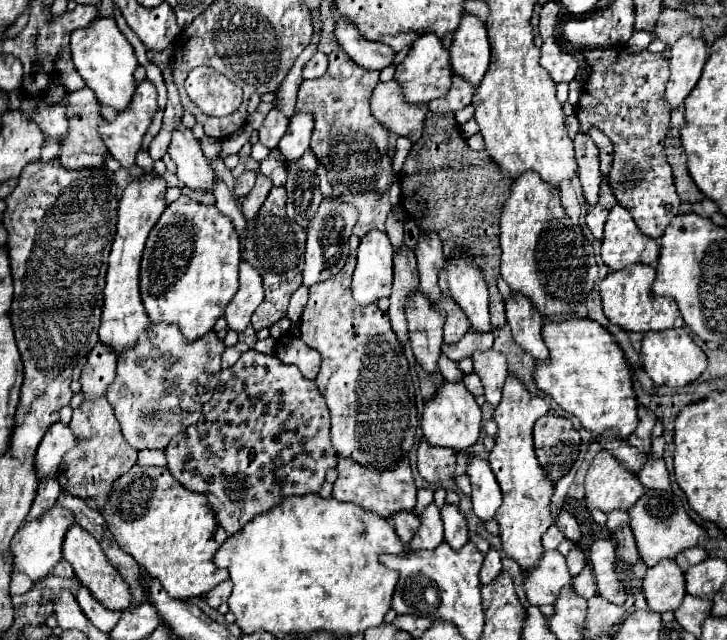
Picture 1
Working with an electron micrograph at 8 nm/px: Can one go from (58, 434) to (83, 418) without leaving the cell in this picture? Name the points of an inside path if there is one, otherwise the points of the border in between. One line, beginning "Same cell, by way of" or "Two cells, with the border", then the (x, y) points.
Two cells, with the border (57, 476), (60, 465), (64, 460), (64, 455), (71, 451), (77, 443), (77, 437), (72, 433), (69, 425)

